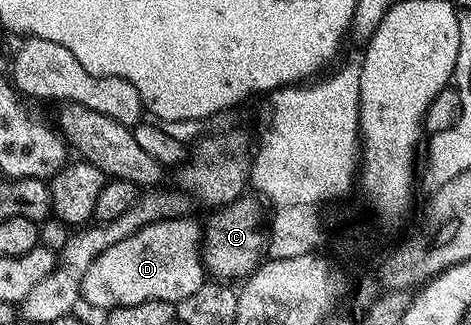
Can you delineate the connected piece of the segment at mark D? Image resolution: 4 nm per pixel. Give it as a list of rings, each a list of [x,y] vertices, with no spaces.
[[[171,217],[148,224],[132,236],[118,241],[98,256],[82,277],[80,294],[83,302],[92,307],[111,309],[122,305],[138,305],[138,301],[161,299],[177,303],[182,297],[190,297],[206,281],[206,268],[202,258],[202,227],[187,217]]]

